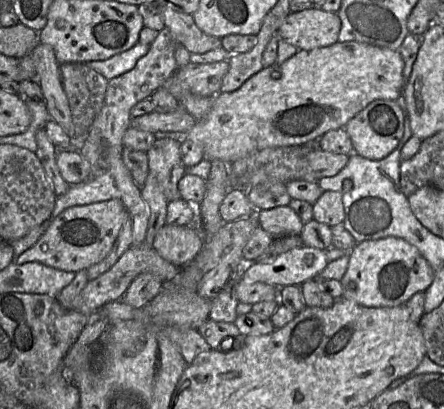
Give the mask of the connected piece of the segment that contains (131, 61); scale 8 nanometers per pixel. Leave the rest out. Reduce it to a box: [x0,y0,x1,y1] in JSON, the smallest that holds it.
[85,43,149,80]

